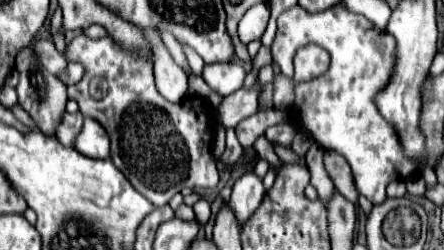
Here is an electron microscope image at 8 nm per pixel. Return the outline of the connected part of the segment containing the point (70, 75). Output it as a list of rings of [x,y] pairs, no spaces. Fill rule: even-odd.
[[[69,63],[61,78],[65,81],[66,85],[73,85],[82,79],[83,74],[84,68],[82,65],[77,65],[77,63]]]

